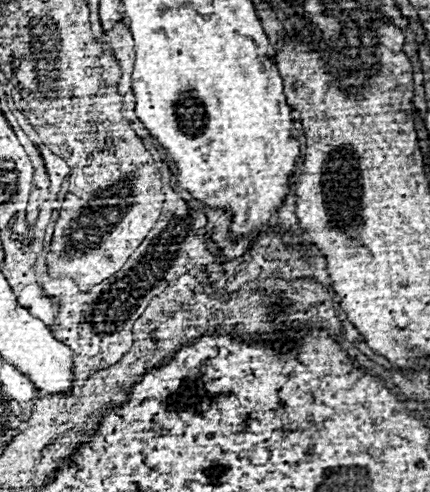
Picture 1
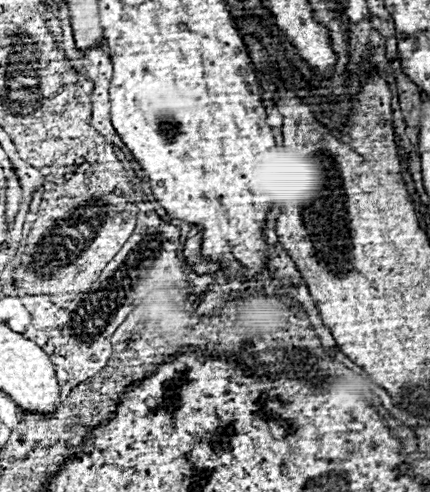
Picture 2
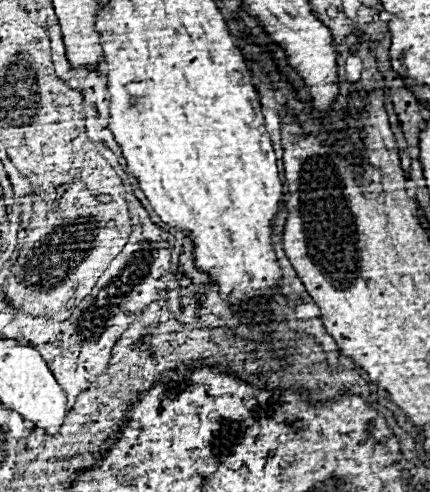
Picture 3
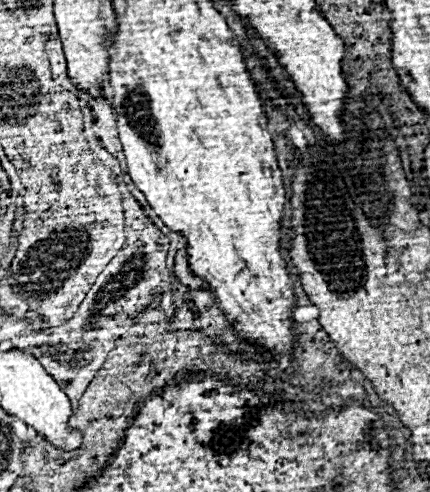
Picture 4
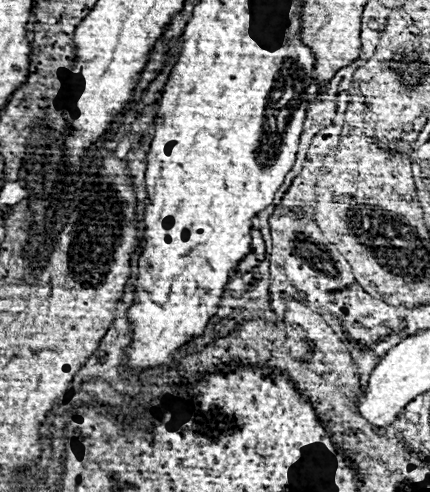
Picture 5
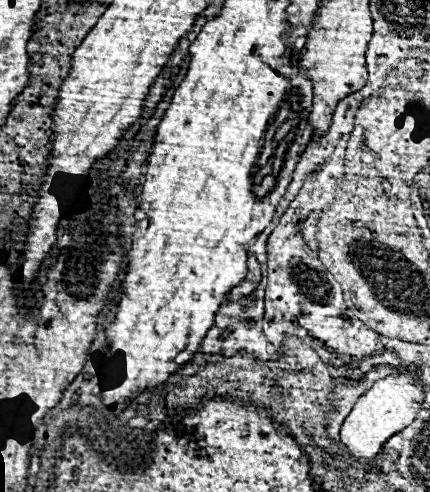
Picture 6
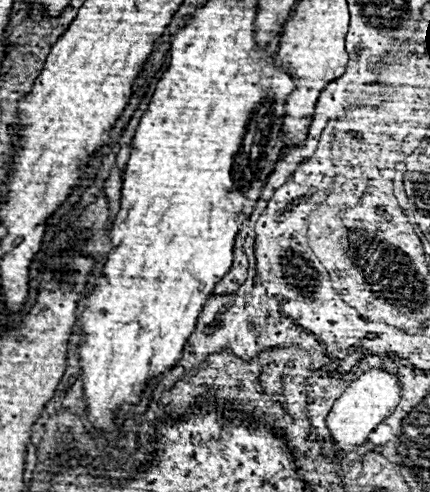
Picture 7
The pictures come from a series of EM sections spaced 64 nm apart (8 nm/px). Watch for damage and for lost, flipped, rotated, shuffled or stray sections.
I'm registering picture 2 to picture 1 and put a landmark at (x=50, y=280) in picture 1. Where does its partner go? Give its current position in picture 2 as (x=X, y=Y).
(x=28, y=291)

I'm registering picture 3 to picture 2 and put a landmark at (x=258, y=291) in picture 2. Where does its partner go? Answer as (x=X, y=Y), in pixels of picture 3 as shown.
(x=259, y=293)

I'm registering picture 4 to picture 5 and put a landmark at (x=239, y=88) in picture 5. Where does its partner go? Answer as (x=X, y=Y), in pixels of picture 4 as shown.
(x=188, y=109)

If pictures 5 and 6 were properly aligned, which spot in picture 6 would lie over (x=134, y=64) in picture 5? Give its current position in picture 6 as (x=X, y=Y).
(x=138, y=80)

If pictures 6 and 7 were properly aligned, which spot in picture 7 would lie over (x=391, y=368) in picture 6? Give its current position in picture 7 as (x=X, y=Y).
(x=380, y=352)

